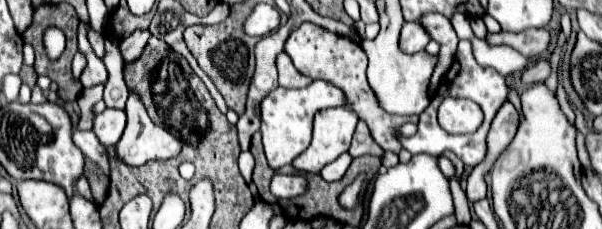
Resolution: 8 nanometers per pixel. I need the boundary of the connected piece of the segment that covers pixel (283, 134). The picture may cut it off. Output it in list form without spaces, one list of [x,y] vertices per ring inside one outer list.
[[[315,80],[313,84],[299,88],[299,90],[287,90],[277,88],[273,90],[263,102],[261,102],[261,134],[263,134],[263,146],[265,156],[269,160],[269,166],[273,170],[279,170],[285,164],[291,164],[303,150],[307,150],[311,142],[311,126],[313,116],[331,106],[347,106],[347,100],[343,98],[343,90],[337,86],[331,86],[331,82]]]

